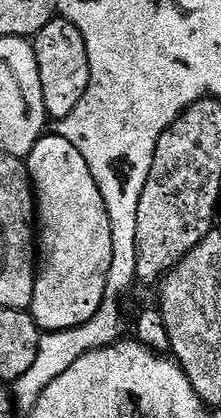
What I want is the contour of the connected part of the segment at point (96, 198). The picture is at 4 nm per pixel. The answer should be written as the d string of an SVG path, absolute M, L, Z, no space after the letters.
M44 135L33 147L31 154L25 159L27 170L31 176L31 185L35 188L35 216L37 218L37 272L35 275L35 290L33 291L33 303L30 307L31 318L38 323L40 330L49 333L60 333L63 329L72 329L97 315L97 311L103 306L105 287L109 279L109 267L113 263L113 231L109 227L109 211L105 211L105 199L101 199L101 191L93 179L93 171L89 171L89 163L85 163L81 151L69 143L69 139L58 135Z

